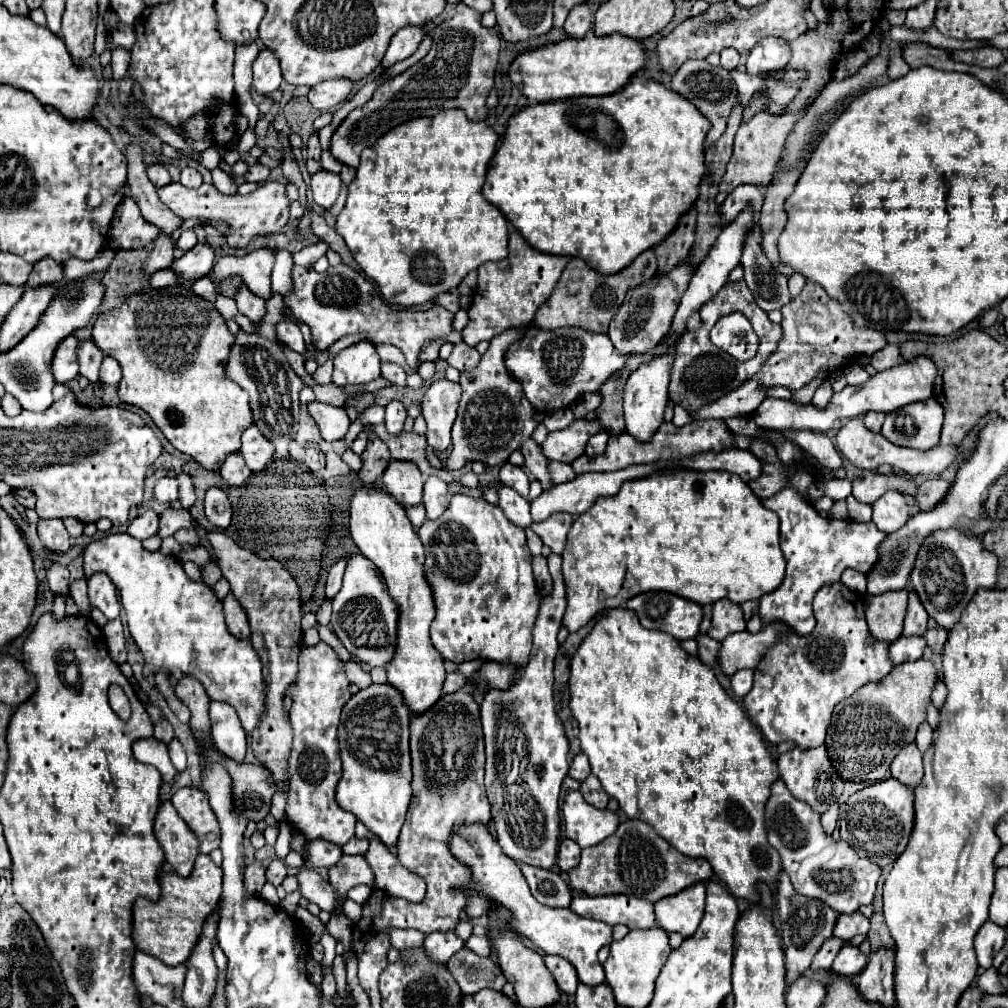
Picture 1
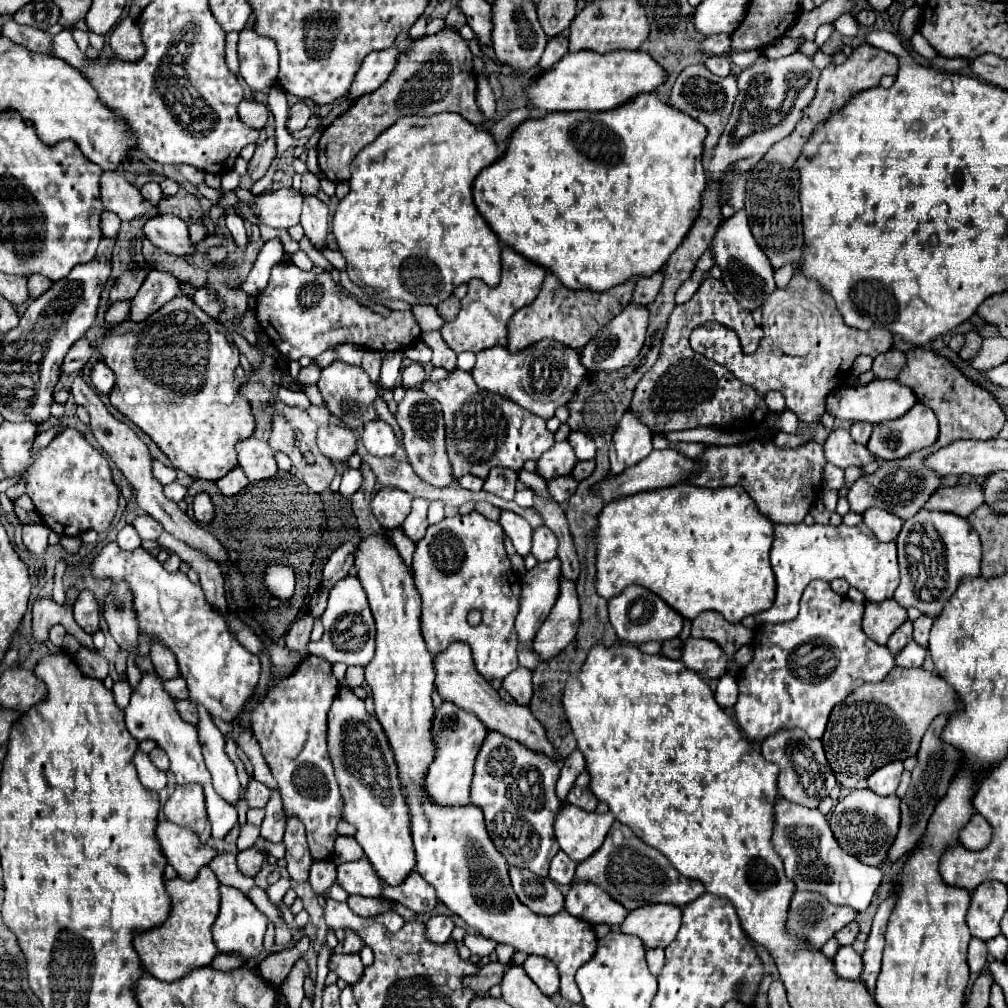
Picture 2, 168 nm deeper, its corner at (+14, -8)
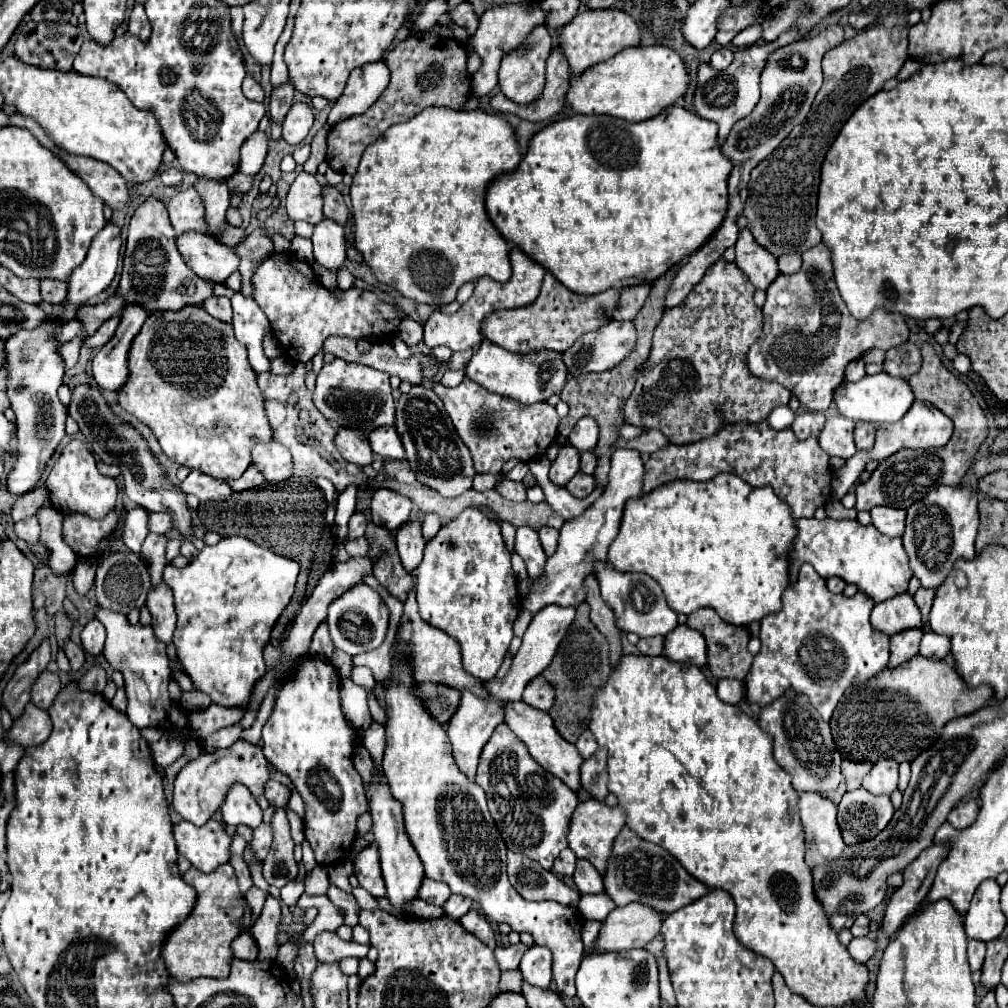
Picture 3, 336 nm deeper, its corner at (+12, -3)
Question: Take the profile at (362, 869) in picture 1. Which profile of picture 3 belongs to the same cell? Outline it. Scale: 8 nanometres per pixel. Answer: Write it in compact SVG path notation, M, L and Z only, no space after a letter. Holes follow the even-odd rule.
M374 843L354 857L354 875L370 895L386 897L386 885L382 881L382 871L378 861L378 847Z

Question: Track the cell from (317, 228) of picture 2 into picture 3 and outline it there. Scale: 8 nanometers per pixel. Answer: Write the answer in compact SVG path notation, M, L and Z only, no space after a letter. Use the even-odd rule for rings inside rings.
M324 219L314 227L312 235L314 243L314 259L326 267L332 273L338 273L338 269L344 267L346 261L346 241L344 241L344 229L330 221Z

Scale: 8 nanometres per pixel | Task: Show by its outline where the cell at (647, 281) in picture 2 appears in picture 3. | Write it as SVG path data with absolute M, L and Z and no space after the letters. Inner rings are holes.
M648 283L622 289L620 291L620 299L618 299L618 309L614 311L614 319L632 321L638 315L638 311L642 309L650 289L652 289L652 285L648 285Z

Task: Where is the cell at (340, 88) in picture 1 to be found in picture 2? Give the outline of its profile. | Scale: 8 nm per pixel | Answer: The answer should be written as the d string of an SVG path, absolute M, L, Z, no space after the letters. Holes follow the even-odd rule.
M296 102L290 106L290 116L288 116L288 130L294 132L294 130L300 130L306 126L308 122L308 116L310 116L310 108L306 102Z

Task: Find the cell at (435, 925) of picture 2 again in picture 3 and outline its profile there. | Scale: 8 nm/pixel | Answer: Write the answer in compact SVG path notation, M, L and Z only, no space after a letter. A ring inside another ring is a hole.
M452 895L446 903L444 903L444 911L448 917L452 919L460 919L464 913L468 913L472 909L470 897L462 897L462 895Z

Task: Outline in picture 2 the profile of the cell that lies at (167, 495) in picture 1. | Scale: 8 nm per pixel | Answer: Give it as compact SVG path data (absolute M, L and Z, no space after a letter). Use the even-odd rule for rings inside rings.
M168 484L168 486L164 486L164 496L166 496L166 498L172 498L174 502L180 502L180 500L186 496L186 486Z

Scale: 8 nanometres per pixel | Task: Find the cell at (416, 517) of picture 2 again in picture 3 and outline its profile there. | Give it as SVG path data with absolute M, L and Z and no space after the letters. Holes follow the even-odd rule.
M412 521L412 523L406 523L404 527L400 527L398 535L396 535L400 561L408 573L412 573L422 561L422 553L424 553L426 543L422 539L420 529L422 529L422 525L418 521Z

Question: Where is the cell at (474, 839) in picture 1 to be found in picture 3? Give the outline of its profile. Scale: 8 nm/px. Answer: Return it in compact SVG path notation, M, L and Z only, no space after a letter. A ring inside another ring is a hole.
M394 649L392 655L392 669L396 679L386 687L388 723L382 765L392 797L402 803L404 827L424 863L426 877L444 881L452 893L470 897L492 923L508 923L518 933L532 933L536 945L544 945L552 951L552 979L558 991L566 997L576 997L574 975L584 953L580 939L584 925L582 915L574 907L554 901L530 903L514 891L506 875L506 845L488 811L486 793L454 765L450 739L442 725L434 721L412 695L416 685L412 669L398 649Z

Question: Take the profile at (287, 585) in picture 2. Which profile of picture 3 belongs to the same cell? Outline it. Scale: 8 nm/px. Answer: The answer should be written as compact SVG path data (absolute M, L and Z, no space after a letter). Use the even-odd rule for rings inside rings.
M228 537L214 547L206 545L198 553L198 557L182 569L166 565L164 581L172 587L176 603L176 655L182 661L194 687L208 693L212 703L222 707L246 709L246 701L250 701L250 689L254 689L254 681L258 681L258 677L266 673L262 653L270 641L272 627L294 595L296 577L296 561L280 557L270 549L258 547L246 537Z

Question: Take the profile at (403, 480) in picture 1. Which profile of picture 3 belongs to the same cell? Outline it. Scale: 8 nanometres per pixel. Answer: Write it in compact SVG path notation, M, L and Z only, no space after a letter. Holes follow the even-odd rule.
M378 489L372 497L370 517L374 525L382 525L390 531L402 527L410 519L410 511L412 511L412 501L390 489Z

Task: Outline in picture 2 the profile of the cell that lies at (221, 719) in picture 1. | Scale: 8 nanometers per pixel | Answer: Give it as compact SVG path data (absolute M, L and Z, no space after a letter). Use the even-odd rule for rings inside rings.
M198 706L200 722L198 722L198 738L204 750L204 760L206 766L212 774L212 784L214 790L230 804L238 802L238 792L240 792L240 782L236 776L234 762L228 758L224 746L226 746L226 736L218 730L214 720L210 718L208 710Z

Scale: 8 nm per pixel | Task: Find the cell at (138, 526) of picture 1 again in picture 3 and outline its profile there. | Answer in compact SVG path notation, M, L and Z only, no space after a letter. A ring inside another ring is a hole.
M134 507L132 511L128 511L126 515L126 523L124 523L124 543L130 551L140 553L142 543L146 539L150 531L146 529L146 509L144 507Z

